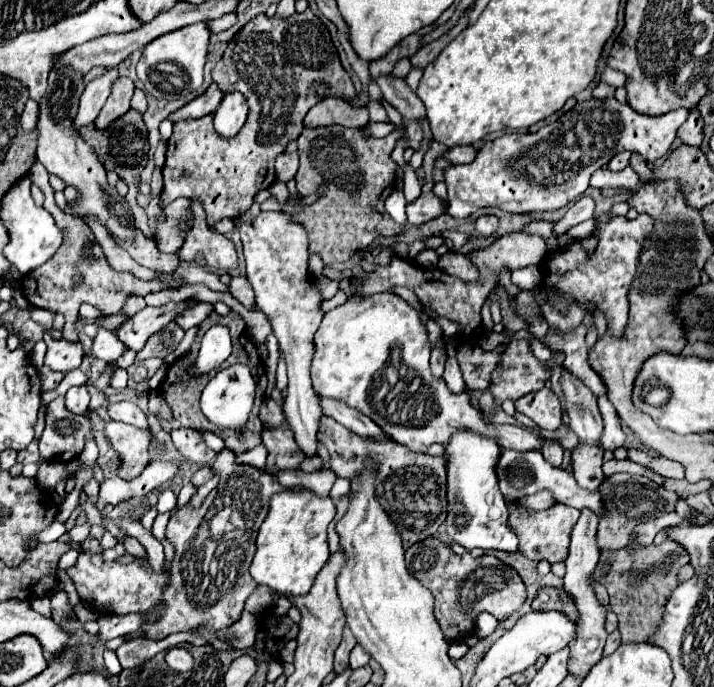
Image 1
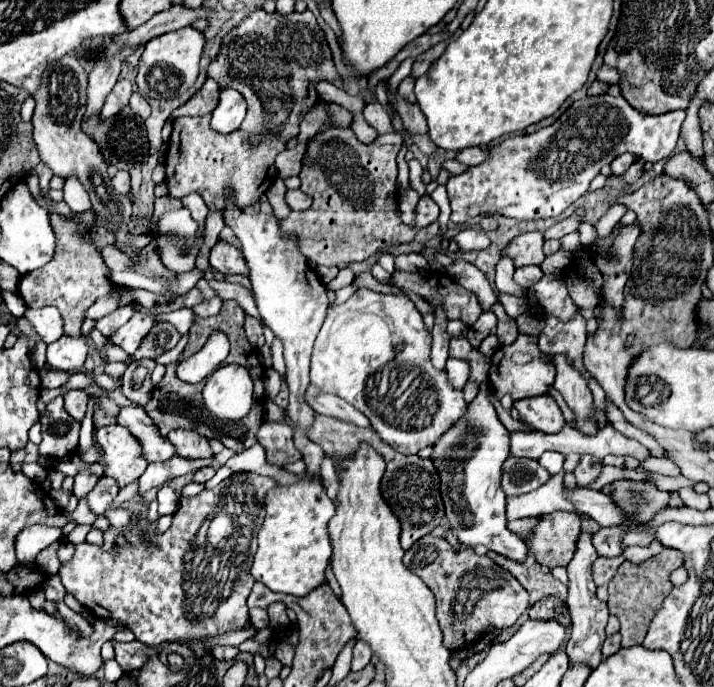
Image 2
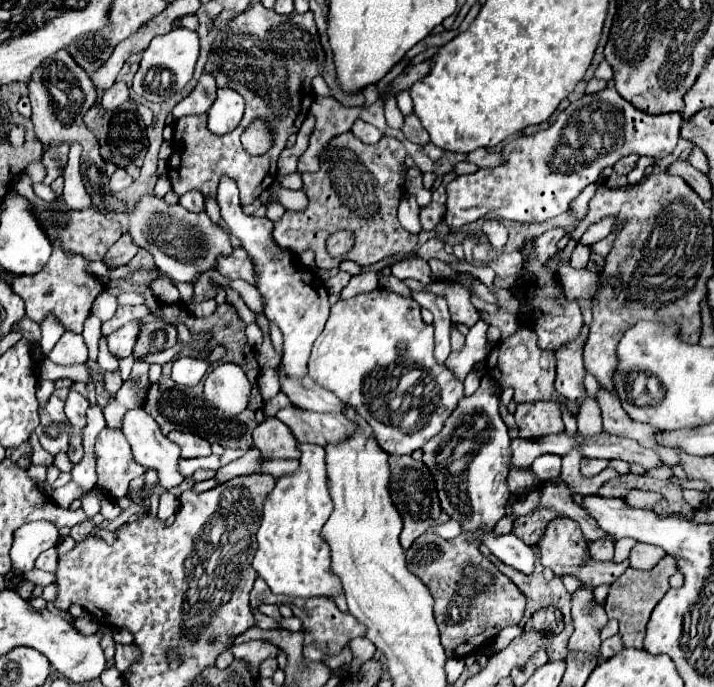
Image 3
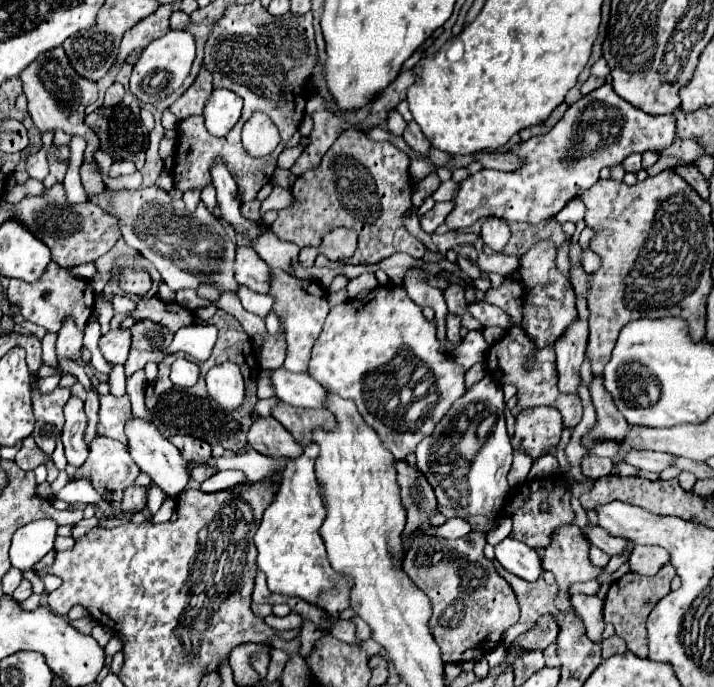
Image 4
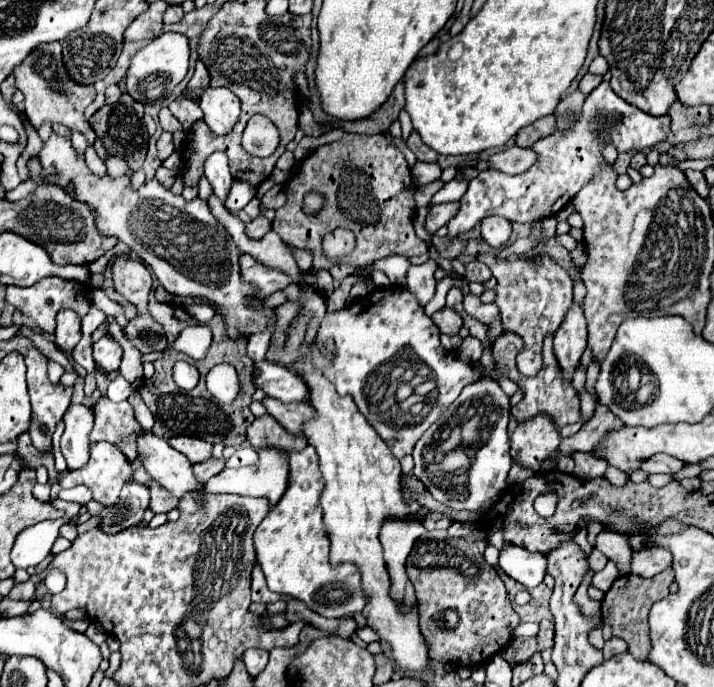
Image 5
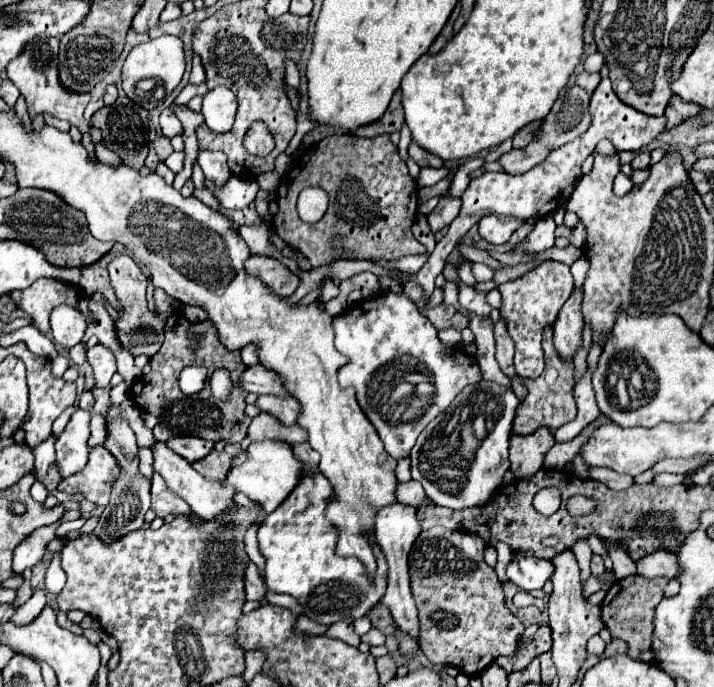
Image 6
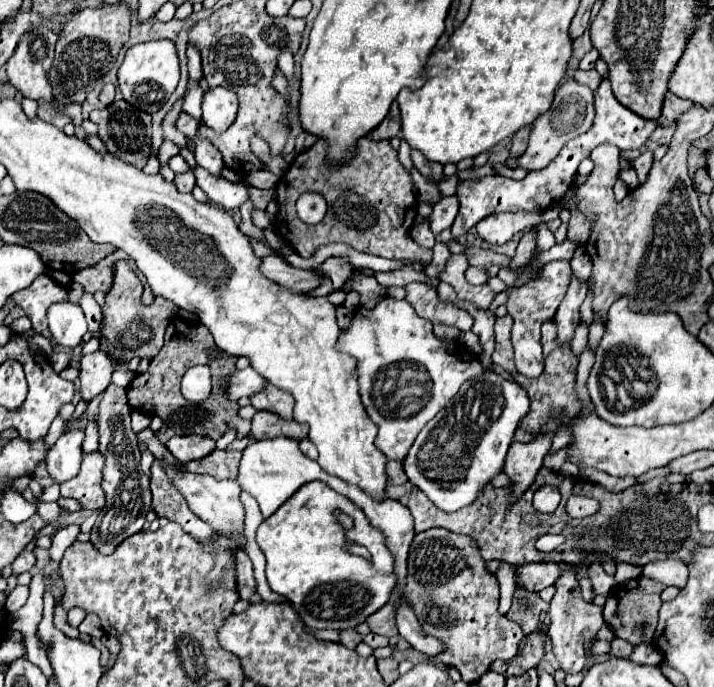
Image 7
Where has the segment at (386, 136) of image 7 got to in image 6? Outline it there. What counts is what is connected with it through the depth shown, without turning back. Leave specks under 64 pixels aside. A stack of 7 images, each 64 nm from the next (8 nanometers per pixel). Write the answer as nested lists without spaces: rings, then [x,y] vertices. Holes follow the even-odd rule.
[[[396,92],[390,106],[388,106],[388,110],[386,110],[386,114],[380,120],[376,120],[374,124],[358,128],[356,136],[372,138],[372,136],[380,136],[380,134],[400,132],[402,124],[404,124],[404,112],[402,112],[402,104],[400,104],[400,92]]]

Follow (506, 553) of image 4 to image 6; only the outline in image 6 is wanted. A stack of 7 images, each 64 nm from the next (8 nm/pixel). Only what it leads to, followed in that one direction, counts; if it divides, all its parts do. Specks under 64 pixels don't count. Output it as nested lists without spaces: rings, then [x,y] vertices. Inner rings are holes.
[[[512,556],[508,564],[508,578],[526,590],[540,590],[554,572],[554,564],[550,560],[536,560],[524,556]]]

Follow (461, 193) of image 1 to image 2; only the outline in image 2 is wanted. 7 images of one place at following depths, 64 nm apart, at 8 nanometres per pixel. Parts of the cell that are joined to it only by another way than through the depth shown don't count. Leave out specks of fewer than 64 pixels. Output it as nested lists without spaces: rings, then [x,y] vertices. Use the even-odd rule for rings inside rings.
[[[586,96],[584,100],[576,100],[552,126],[542,128],[534,134],[510,136],[492,148],[490,158],[470,168],[464,174],[450,176],[446,190],[450,198],[450,222],[464,224],[466,220],[478,214],[502,214],[514,220],[538,220],[538,218],[554,218],[562,214],[572,202],[576,202],[586,190],[594,176],[600,174],[600,168],[610,164],[624,152],[636,154],[646,162],[658,162],[672,156],[672,150],[680,136],[680,126],[684,122],[684,110],[666,112],[660,116],[648,116],[632,108],[622,96]]]

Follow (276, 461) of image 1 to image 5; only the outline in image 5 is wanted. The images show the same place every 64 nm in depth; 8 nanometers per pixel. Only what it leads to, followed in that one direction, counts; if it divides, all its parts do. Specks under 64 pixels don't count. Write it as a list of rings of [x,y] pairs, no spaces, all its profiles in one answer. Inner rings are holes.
[[[264,414],[264,416],[256,418],[248,426],[248,442],[254,448],[260,448],[260,446],[276,446],[276,448],[286,450],[286,452],[302,450],[308,444],[304,434],[292,434],[292,432],[288,432],[270,414]]]

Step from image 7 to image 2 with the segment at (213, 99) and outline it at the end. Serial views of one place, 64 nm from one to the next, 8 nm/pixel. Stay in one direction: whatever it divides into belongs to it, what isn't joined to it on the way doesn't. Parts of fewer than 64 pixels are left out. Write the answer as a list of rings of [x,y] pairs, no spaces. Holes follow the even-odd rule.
[[[222,88],[220,102],[212,112],[210,128],[220,134],[234,132],[236,128],[240,128],[244,116],[246,116],[246,100],[240,96],[240,92],[232,88]]]

